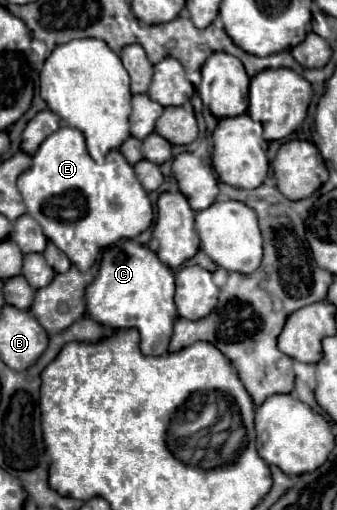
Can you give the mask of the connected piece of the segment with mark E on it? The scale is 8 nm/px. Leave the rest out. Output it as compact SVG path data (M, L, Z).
M60 127L54 135L50 135L36 155L32 157L32 167L24 171L18 177L18 189L22 193L24 205L28 209L28 215L32 215L44 235L68 255L68 259L80 269L88 271L92 263L96 261L100 249L120 241L120 239L132 239L146 231L152 225L154 211L150 205L150 199L142 185L138 183L134 175L134 167L126 163L126 159L120 155L120 151L110 151L106 155L106 161L102 165L94 163L94 159L88 155L84 145L84 135L78 129L72 127Z

